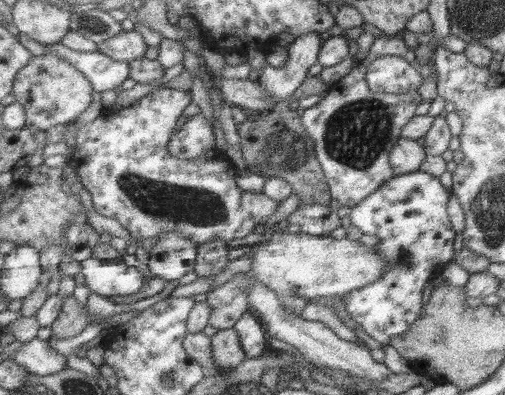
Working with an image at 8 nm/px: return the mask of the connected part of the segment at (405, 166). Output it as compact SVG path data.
M400 137L390 152L389 161L394 169L392 173L395 176L418 171L422 161L426 159L426 155L423 145L416 139Z

